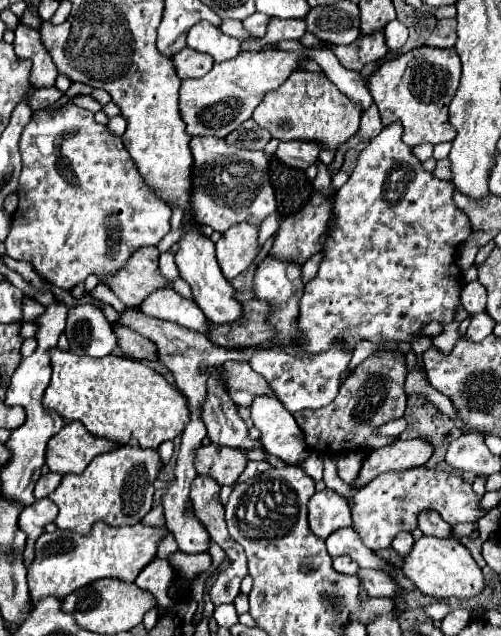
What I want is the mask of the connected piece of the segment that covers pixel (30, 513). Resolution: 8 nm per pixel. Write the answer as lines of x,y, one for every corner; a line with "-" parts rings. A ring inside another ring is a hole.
50,499
34,501
32,505
22,509
22,513
18,517
18,525
28,535
26,549
24,549
24,565
26,567
34,559
34,543
44,533
44,525
52,523
56,519
56,515
58,515
58,507

